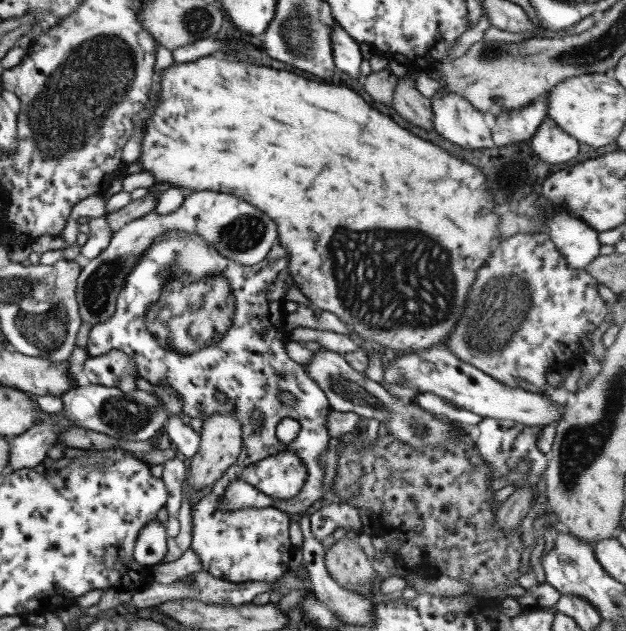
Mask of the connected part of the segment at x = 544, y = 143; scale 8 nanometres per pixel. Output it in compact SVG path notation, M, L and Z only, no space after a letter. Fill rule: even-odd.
M549 118L543 119L537 126L529 143L531 149L537 153L537 157L551 165L565 163L565 161L573 159L575 155L579 155L577 140L561 131L555 125L555 121L551 121Z

